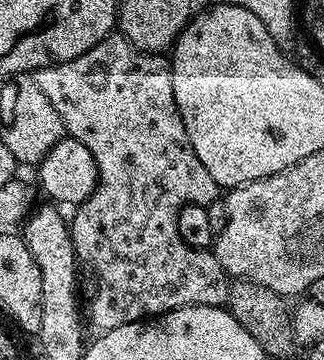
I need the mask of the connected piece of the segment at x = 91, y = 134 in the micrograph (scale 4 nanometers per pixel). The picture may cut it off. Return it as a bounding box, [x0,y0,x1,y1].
[32,32,231,332]

